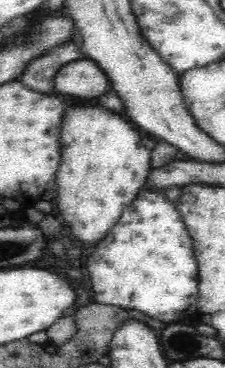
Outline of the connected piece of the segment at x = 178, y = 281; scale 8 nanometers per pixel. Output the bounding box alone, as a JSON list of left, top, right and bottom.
[84,191,198,323]

